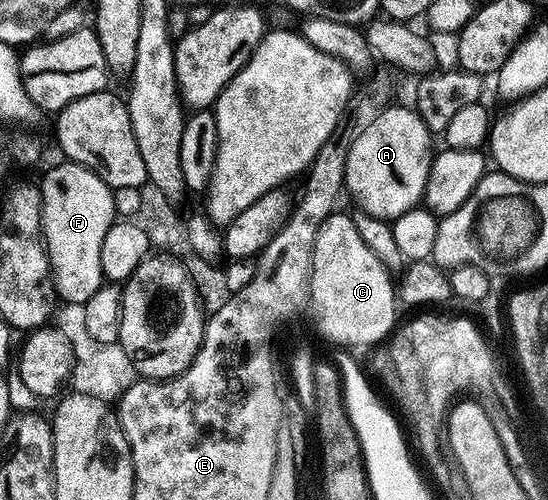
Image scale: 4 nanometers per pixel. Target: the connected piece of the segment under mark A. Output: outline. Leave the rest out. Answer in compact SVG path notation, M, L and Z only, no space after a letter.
M391 105L382 111L372 125L358 132L348 153L344 187L354 194L358 202L355 204L387 221L395 221L406 211L417 208L423 202L430 172L430 139L431 132L426 130L417 110Z

